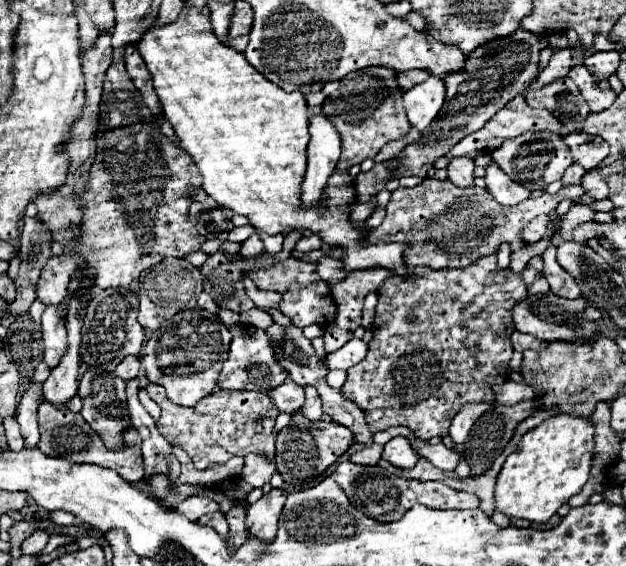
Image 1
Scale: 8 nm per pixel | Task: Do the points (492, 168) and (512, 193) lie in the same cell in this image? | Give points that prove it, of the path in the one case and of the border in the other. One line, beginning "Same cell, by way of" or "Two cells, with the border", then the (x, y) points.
Same cell, by way of (502, 184)

